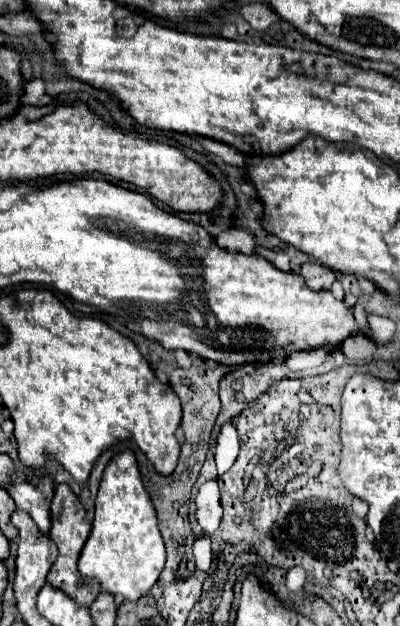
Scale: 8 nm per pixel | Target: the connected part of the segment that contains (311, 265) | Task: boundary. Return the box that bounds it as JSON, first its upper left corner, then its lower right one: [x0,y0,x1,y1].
[300,262,336,290]

